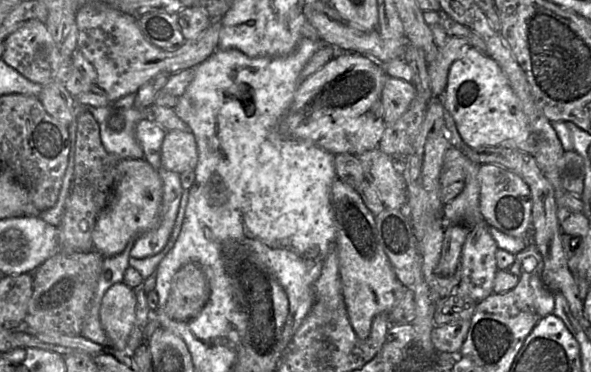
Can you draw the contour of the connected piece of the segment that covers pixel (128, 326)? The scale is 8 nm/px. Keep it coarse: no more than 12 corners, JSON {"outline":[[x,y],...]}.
{"outline":[[123,282],[103,296],[99,319],[110,346],[128,351],[134,290]]}

